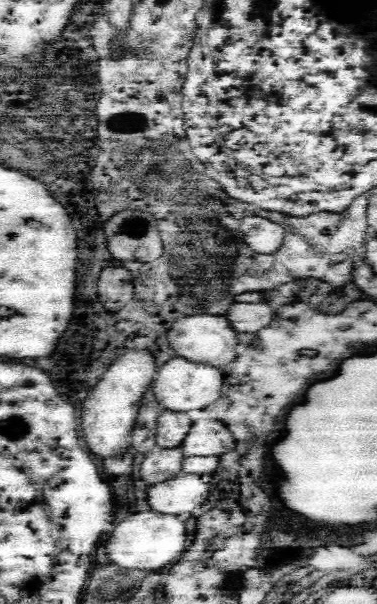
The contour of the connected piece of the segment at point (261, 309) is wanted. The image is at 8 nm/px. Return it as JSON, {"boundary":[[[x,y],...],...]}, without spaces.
{"boundary":[[[234,303],[228,311],[228,321],[236,333],[256,333],[274,317],[274,309],[262,303]]]}

